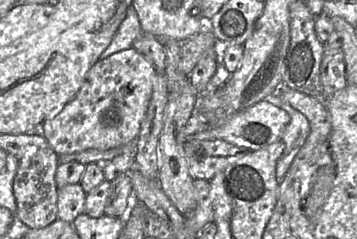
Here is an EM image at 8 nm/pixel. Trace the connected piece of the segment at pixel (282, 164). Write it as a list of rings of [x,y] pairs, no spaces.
[[[281,92],[273,94],[268,101],[285,110],[290,117],[289,123],[282,135],[284,151],[276,165],[276,180],[279,185],[309,136],[310,126],[307,118],[282,98]]]

